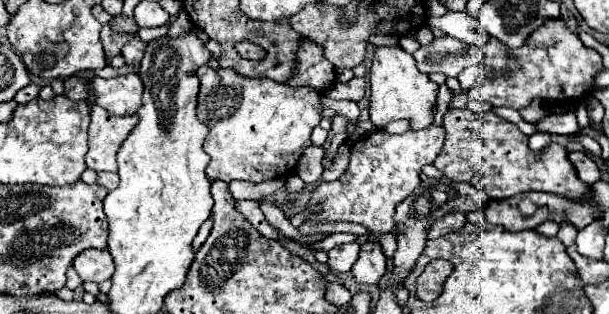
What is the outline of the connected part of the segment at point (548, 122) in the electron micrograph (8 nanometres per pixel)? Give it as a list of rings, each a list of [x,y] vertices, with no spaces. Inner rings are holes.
[[[573,112],[567,114],[551,114],[551,116],[543,116],[537,122],[537,128],[541,132],[549,132],[549,134],[575,134],[579,130],[577,118]]]

